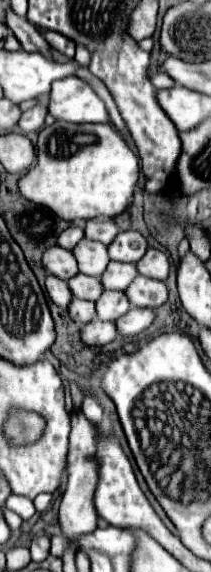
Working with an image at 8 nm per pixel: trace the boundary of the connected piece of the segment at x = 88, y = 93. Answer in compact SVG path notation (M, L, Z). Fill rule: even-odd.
M65 77L53 83L49 93L49 113L55 119L71 123L105 123L109 121L105 103L79 77Z

